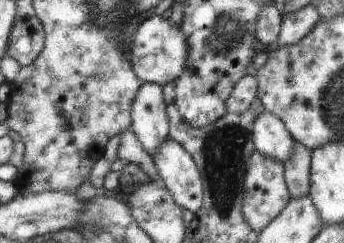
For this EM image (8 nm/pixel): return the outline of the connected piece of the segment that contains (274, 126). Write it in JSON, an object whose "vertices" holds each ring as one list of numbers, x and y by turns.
{"vertices":[[260,113,254,119,252,136,254,149,263,155,275,158,283,165,289,159,295,139,284,128,282,121,272,113]]}

